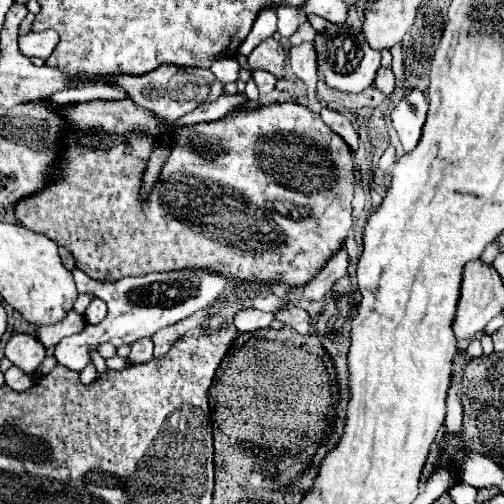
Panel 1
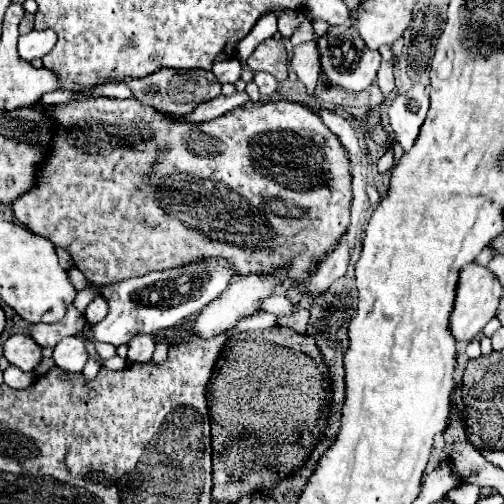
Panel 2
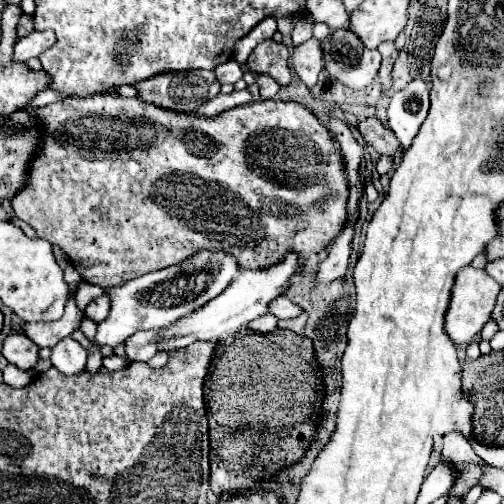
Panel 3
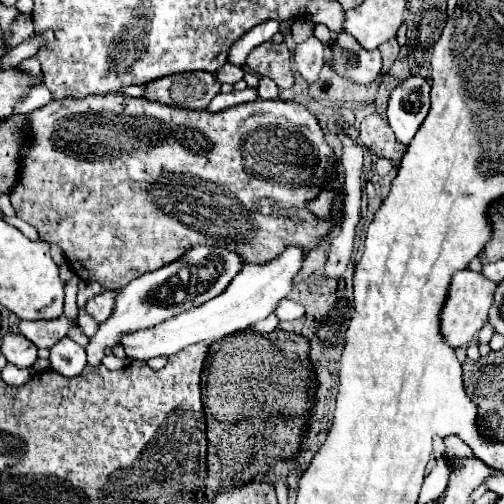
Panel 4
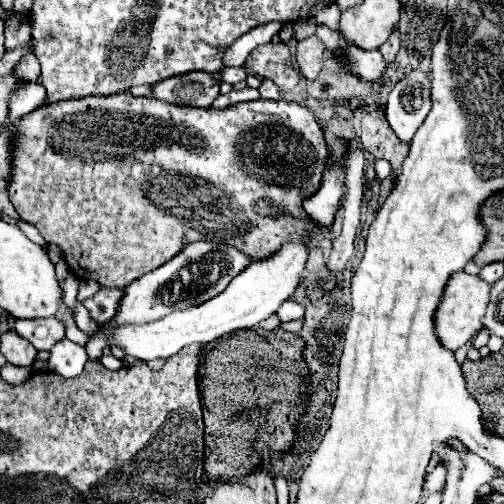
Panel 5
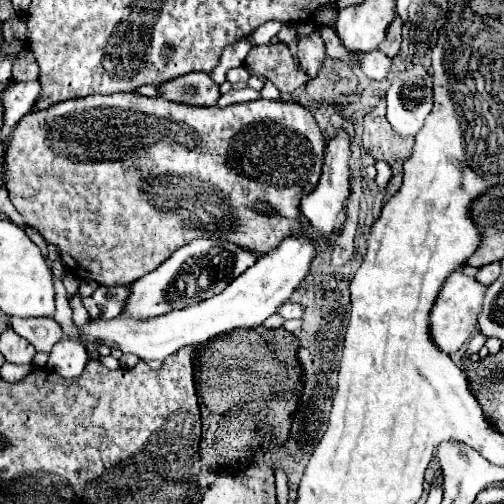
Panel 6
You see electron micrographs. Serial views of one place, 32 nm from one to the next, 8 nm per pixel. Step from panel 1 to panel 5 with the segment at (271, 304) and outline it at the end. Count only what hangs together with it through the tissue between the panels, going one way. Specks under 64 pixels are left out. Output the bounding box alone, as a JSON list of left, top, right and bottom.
[276,300,304,322]

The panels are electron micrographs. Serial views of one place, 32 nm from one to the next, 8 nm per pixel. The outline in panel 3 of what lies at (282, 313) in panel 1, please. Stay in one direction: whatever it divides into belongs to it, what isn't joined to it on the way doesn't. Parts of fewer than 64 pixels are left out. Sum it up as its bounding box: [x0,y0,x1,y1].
[277,312,308,335]

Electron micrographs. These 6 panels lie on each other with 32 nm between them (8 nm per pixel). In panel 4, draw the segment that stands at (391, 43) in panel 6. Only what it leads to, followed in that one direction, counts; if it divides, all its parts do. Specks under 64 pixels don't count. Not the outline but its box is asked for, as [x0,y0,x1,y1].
[378,38,400,76]

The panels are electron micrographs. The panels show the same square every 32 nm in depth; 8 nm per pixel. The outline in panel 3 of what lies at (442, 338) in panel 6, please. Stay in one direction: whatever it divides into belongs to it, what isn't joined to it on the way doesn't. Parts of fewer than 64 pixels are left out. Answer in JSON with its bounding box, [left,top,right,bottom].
[444,266,500,346]

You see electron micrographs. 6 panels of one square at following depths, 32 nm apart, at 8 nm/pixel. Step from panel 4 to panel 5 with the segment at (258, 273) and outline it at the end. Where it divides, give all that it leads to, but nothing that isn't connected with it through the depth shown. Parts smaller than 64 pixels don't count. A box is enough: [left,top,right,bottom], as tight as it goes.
[98,242,310,360]

